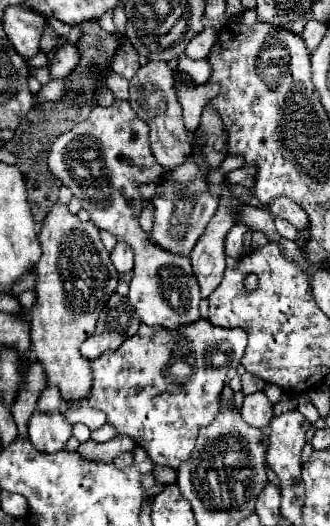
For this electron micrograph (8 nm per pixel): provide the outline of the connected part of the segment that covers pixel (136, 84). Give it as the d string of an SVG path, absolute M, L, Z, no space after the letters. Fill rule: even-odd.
M149 62L147 66L141 66L137 70L137 74L129 82L129 104L137 112L137 116L145 124L149 124L151 152L157 162L163 168L179 166L181 160L185 160L185 156L191 152L191 138L183 124L181 104L173 86L173 70L167 62Z

